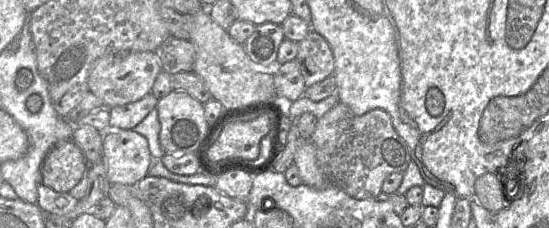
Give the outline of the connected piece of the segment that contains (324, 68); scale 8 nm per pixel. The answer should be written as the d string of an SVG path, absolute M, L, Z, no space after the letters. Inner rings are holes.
M316 31L298 43L296 56L304 84L307 87L334 74L334 57L327 40Z

